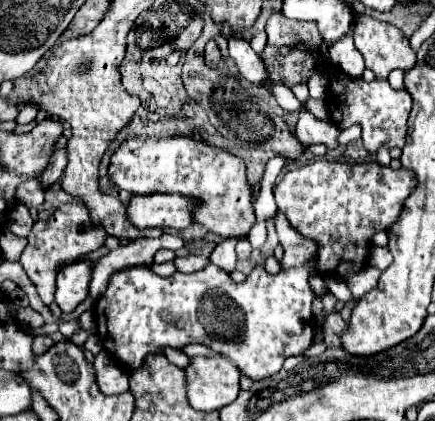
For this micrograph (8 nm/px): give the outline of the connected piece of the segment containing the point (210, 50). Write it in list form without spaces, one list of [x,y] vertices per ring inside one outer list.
[[[209,41],[209,43],[205,45],[205,63],[207,63],[209,67],[215,67],[217,61],[219,61],[219,57],[221,57],[221,53],[219,53],[217,43],[215,43],[215,41]]]

